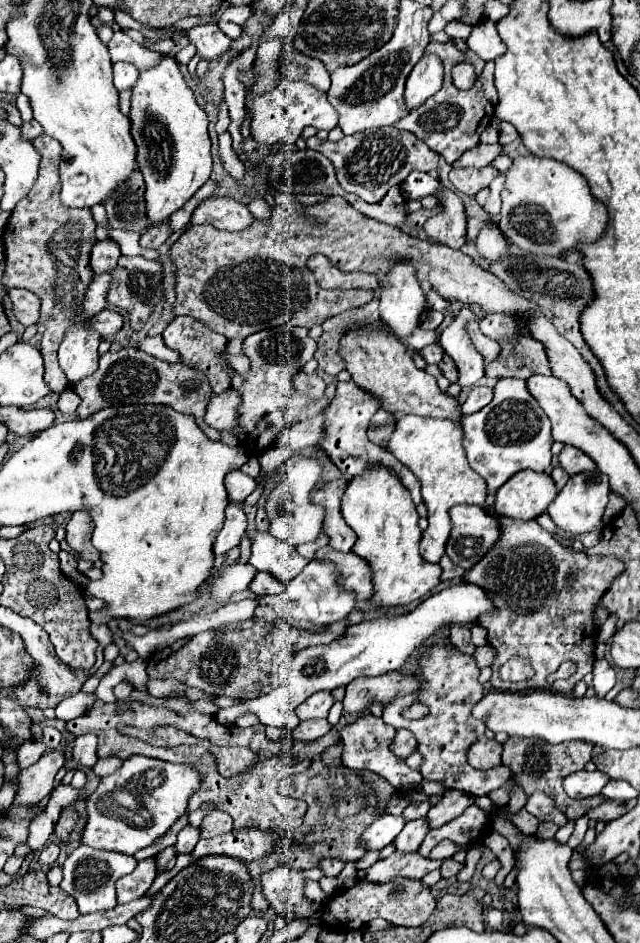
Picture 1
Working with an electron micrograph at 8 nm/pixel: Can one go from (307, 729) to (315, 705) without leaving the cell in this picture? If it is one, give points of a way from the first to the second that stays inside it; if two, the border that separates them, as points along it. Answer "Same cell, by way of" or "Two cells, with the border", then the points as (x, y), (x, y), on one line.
Two cells, with the border (301, 721), (316, 718), (327, 718)

